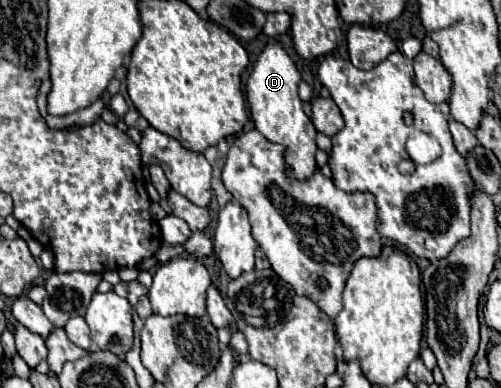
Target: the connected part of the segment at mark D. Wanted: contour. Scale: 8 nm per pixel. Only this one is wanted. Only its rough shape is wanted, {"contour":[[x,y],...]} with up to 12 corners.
{"contour":[[279,43],[247,79],[255,129],[283,145],[287,175],[317,171],[301,75]]}

